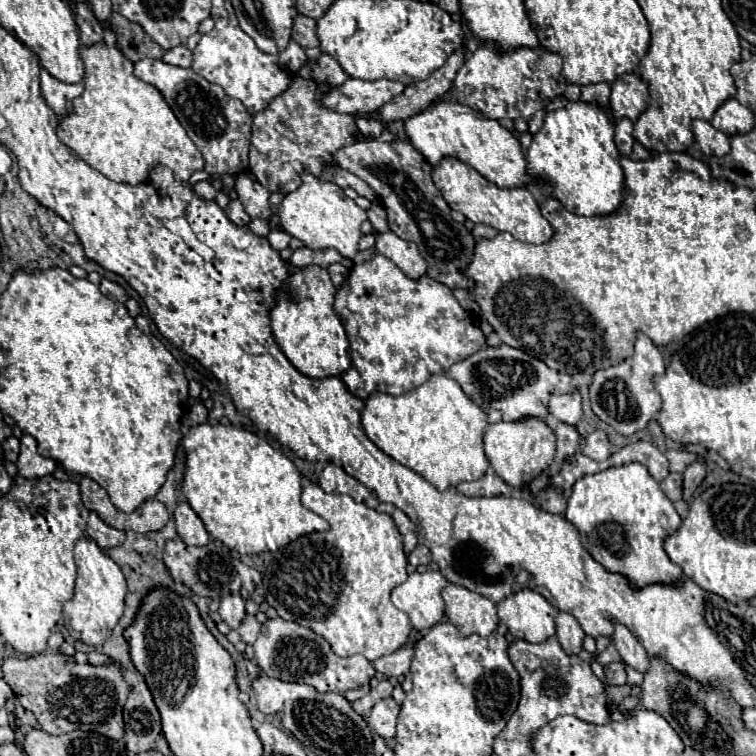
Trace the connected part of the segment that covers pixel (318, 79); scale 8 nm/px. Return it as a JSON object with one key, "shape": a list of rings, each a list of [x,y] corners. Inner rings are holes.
{"shape":[[[321,53],[315,61],[307,59],[305,65],[297,71],[297,75],[303,79],[311,79],[315,83],[325,83],[325,85],[335,85],[335,87],[343,85],[347,81],[345,71],[327,53]]]}

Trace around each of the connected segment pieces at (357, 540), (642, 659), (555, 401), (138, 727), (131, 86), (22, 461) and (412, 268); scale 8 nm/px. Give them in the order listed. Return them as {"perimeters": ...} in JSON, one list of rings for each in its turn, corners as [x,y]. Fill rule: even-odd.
{"perimeters":[[[[317,483],[303,487],[301,503],[307,509],[321,515],[329,523],[329,531],[299,537],[287,547],[275,551],[273,561],[269,563],[263,575],[267,603],[275,607],[279,617],[287,621],[297,621],[299,625],[309,627],[317,635],[325,637],[331,649],[339,657],[351,657],[355,653],[361,653],[365,659],[375,661],[383,655],[401,649],[411,633],[411,623],[403,611],[393,607],[389,593],[393,587],[397,587],[407,579],[407,571],[405,571],[407,555],[403,551],[401,533],[397,531],[391,515],[377,513],[375,509],[365,507],[363,503],[355,503],[349,495],[335,495],[335,493],[329,495]],[[337,551],[341,555],[339,569],[343,573],[341,589],[337,589]]],[[[611,619],[611,623],[615,627],[615,633],[611,639],[613,639],[613,645],[617,647],[623,663],[645,673],[649,667],[649,657],[647,657],[647,651],[643,649],[643,645],[637,641],[637,637],[623,623],[619,623],[615,619]]],[[[579,391],[575,393],[567,393],[567,395],[557,395],[549,401],[549,413],[559,419],[565,421],[567,425],[577,425],[583,417],[583,409],[581,409],[581,395]]],[[[145,683],[131,689],[123,707],[125,721],[125,747],[131,753],[157,749],[163,755],[171,755],[171,749],[161,731],[161,717],[153,703],[153,697]]],[[[105,29],[105,41],[101,45],[81,45],[79,53],[85,63],[85,91],[71,101],[71,113],[59,119],[57,137],[61,143],[73,149],[93,169],[119,183],[135,185],[147,181],[151,167],[155,167],[157,163],[167,165],[175,173],[175,179],[183,183],[189,181],[193,171],[203,169],[205,163],[201,151],[189,139],[187,131],[181,127],[159,89],[133,75],[133,63],[117,47],[117,37],[111,29]]],[[[31,435],[21,437],[21,451],[17,459],[17,469],[25,479],[37,479],[51,475],[57,469],[57,463],[49,457],[37,453],[37,441]]],[[[393,231],[379,233],[375,249],[377,249],[377,253],[389,257],[403,273],[409,273],[409,277],[427,275],[427,265],[425,265],[425,259],[421,257],[417,245],[403,241]]]]}

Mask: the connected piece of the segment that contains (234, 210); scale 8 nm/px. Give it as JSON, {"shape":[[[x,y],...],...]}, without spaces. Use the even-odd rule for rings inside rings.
{"shape":[[[239,199],[231,201],[231,203],[227,205],[225,213],[227,213],[227,217],[229,217],[233,223],[237,223],[237,225],[247,225],[247,223],[251,221],[251,217],[245,213],[245,209],[243,209],[243,205],[241,205]]]}

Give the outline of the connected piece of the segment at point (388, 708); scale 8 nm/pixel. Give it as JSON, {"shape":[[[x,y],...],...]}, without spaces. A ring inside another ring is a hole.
{"shape":[[[393,697],[381,699],[377,701],[377,705],[373,705],[367,723],[371,725],[371,729],[381,735],[385,741],[395,737],[395,723],[397,723],[397,715],[399,715],[399,705],[395,703]]]}

